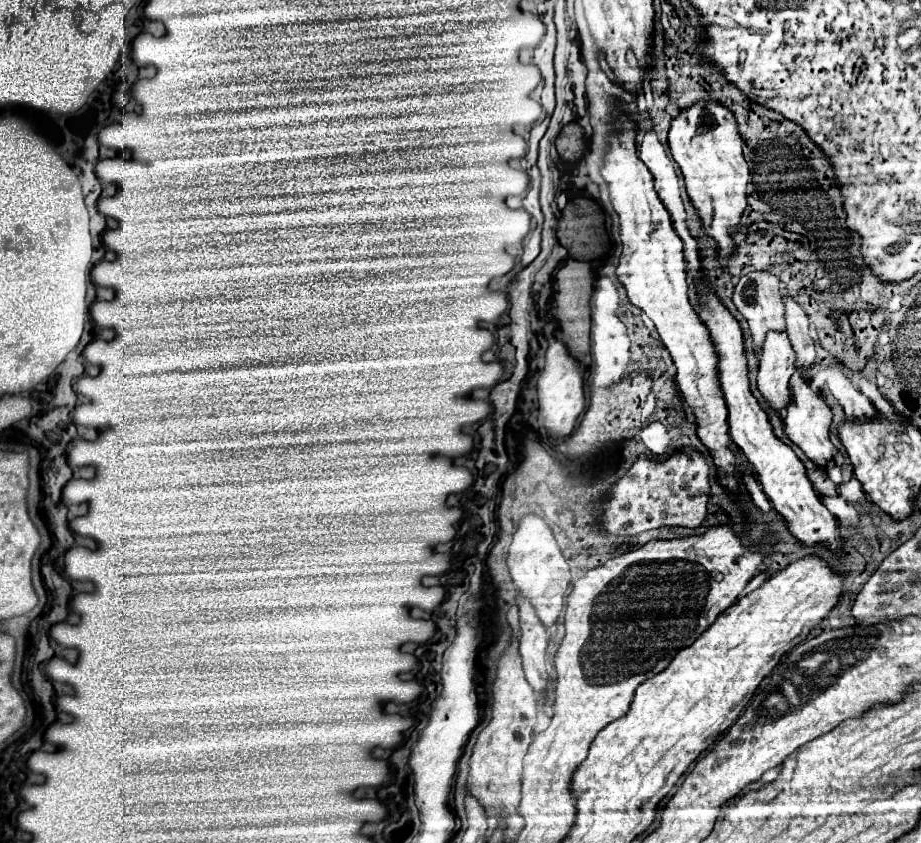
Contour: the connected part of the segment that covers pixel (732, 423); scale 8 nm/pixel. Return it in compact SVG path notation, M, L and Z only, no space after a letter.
M699 268L699 282L693 286L693 300L699 308L699 318L707 326L711 334L711 342L717 354L717 378L723 390L723 398L729 410L727 422L729 422L729 434L731 440L743 450L753 470L759 474L759 480L763 484L763 492L773 502L775 510L787 520L791 534L801 540L803 544L825 544L831 550L839 550L841 536L837 534L835 516L829 514L829 510L819 502L811 482L807 480L803 462L795 456L791 446L781 442L771 426L769 414L761 408L757 398L751 394L749 388L749 370L747 370L747 352L745 352L745 340L741 324L733 318L733 314L725 308L723 300L713 290L707 272Z

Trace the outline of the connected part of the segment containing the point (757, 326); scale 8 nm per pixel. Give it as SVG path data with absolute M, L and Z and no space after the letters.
M755 270L755 272L749 272L747 276L741 276L735 290L733 290L733 302L735 302L737 310L749 322L757 354L759 354L759 348L763 344L763 336L769 330L785 330L783 304L779 300L779 290L781 290L781 280L779 280L777 274L773 274L769 270Z

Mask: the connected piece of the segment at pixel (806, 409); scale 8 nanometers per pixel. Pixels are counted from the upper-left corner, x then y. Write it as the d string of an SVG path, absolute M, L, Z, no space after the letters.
M795 368L795 374L789 380L789 390L791 390L791 400L785 408L785 434L795 442L817 466L825 468L827 460L833 460L833 444L829 438L829 426L831 426L831 408L819 396L813 392L809 382L801 376L801 370Z

